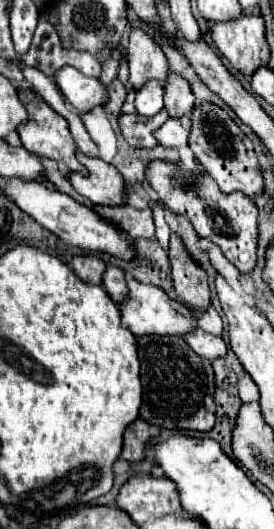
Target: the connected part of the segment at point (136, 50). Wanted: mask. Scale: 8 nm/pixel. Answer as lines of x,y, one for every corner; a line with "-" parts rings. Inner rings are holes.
133,28
129,36
127,60
129,60
129,84
135,90
143,86
143,82
149,82
151,78
159,82
167,80
169,66
163,50
157,46
153,36
137,28

